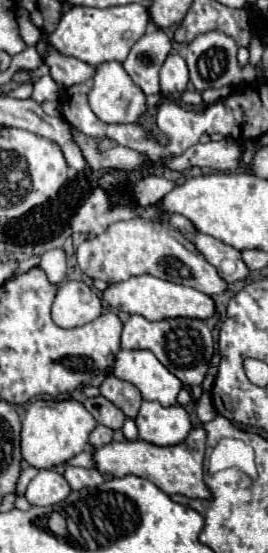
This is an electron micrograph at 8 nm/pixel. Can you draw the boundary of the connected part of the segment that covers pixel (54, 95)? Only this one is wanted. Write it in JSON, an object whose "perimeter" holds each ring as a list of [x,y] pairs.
{"perimeter":[[[43,75],[41,79],[35,81],[35,91],[33,91],[33,99],[37,103],[43,103],[43,101],[57,101],[61,95],[61,89],[59,85],[49,77],[49,75]]]}

